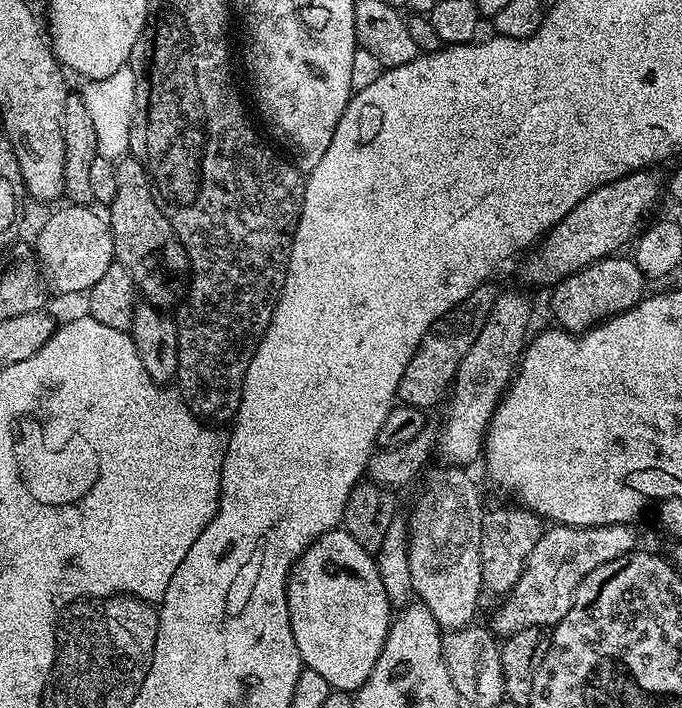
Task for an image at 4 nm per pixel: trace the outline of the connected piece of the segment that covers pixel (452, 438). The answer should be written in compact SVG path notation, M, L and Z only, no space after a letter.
M501 291L497 295L494 310L490 310L490 318L486 318L474 346L466 350L466 358L462 358L458 366L446 400L448 409L442 415L438 448L440 452L444 451L449 465L468 466L471 460L481 459L488 423L492 421L494 410L517 371L518 361L530 336L528 323L531 320L532 304L526 293Z

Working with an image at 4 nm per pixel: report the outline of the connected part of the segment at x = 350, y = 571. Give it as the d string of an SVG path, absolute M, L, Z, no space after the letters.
M343 527L331 528L296 559L296 565L288 575L288 609L290 630L294 630L301 665L322 674L335 691L357 692L366 678L370 678L370 670L374 670L374 662L378 662L378 654L382 654L382 646L394 619L394 609L380 581L375 559L362 550Z

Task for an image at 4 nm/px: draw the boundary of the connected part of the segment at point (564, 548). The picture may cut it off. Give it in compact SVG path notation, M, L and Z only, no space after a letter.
M557 524L545 527L515 586L503 597L504 605L493 614L491 631L497 637L507 638L518 630L554 626L564 617L566 610L570 610L582 578L586 578L590 570L602 566L602 562L637 551L636 530L626 524L581 528Z

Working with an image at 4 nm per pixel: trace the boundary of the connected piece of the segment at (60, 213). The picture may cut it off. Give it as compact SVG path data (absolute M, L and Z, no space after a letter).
M75 202L67 205L69 208L60 208L40 228L40 233L34 241L35 256L38 261L39 272L43 282L53 292L80 292L87 293L89 288L110 270L114 262L114 242L112 241L112 228L103 215L95 212L92 206L85 206Z

